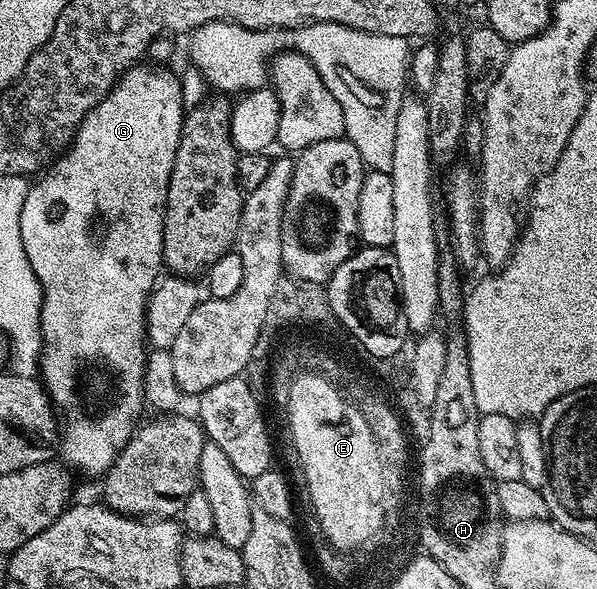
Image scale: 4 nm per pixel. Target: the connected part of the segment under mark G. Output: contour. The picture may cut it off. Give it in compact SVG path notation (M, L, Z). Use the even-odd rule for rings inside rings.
M141 62L133 64L120 75L119 80L112 89L106 94L106 98L102 98L102 102L98 102L98 106L94 106L94 110L90 110L84 116L84 120L78 126L76 136L73 138L72 143L64 149L63 153L52 161L50 167L39 177L40 180L37 184L33 183L29 187L26 194L26 202L22 206L22 246L26 246L26 258L30 258L30 266L34 270L34 274L38 278L38 282L44 291L44 301L42 302L42 310L40 311L40 333L44 339L44 348L40 352L40 366L38 369L39 379L42 381L44 389L48 391L48 396L52 399L52 403L58 413L59 423L62 425L62 431L58 436L58 456L61 461L69 469L77 472L85 472L88 476L103 477L105 472L119 456L119 452L123 450L131 439L133 433L136 432L138 425L141 423L140 411L146 408L146 401L144 398L144 367L148 365L148 358L150 355L149 345L146 343L146 331L144 328L144 315L148 313L148 298L152 295L153 288L158 283L158 277L162 272L162 265L164 263L164 207L168 201L168 183L170 182L170 174L174 170L174 158L178 154L178 142L182 134L182 126L184 125L184 117L186 115L186 105L183 100L183 90L181 88L181 77L172 72L167 72L167 67L157 66L152 62Z

